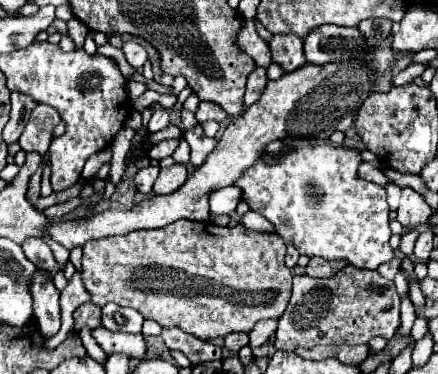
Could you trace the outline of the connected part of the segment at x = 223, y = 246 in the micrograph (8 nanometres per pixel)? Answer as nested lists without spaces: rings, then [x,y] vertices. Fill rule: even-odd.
[[[177,221],[171,223],[167,227],[161,229],[149,229],[149,231],[133,231],[129,235],[121,235],[121,237],[105,237],[105,239],[97,239],[97,241],[89,241],[83,245],[83,285],[85,289],[91,293],[91,301],[99,307],[107,305],[107,303],[117,303],[121,307],[131,307],[135,311],[139,311],[145,319],[153,319],[157,321],[161,327],[179,327],[181,331],[195,335],[199,339],[215,339],[215,337],[225,337],[233,331],[251,331],[255,327],[257,321],[263,319],[279,319],[289,303],[291,297],[291,277],[293,271],[285,267],[285,241],[279,235],[273,233],[259,233],[259,231],[249,231],[243,225],[235,225],[233,229],[229,227],[219,227],[211,221]]]

